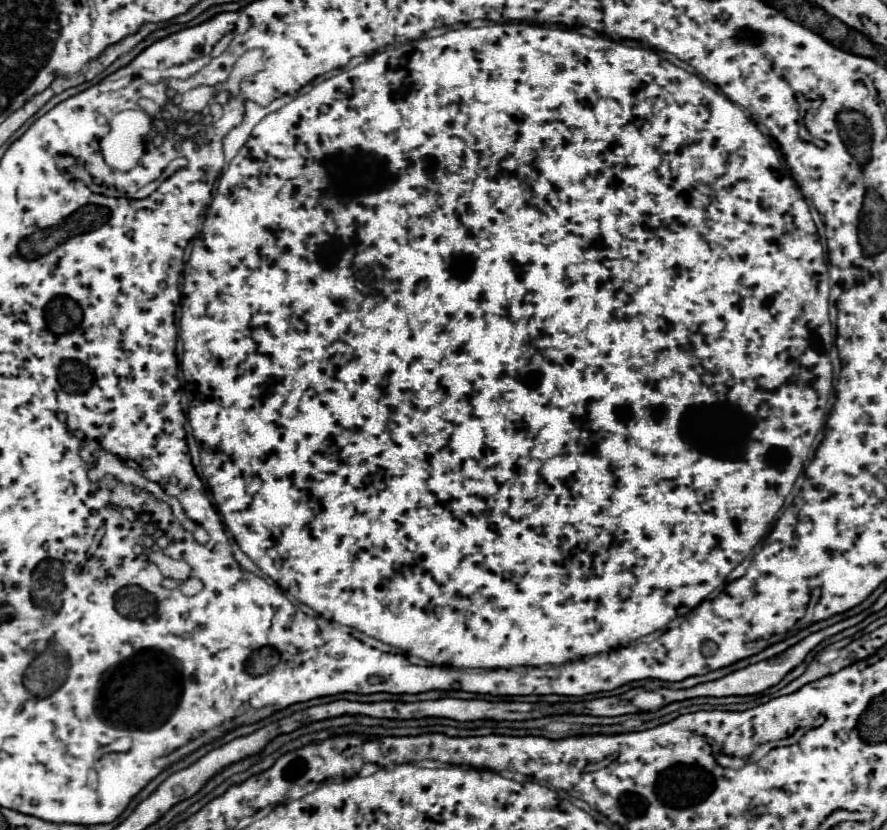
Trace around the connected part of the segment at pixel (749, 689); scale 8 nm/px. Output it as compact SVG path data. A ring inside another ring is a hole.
M840 621L840 623L832 625L832 627L826 627L826 629L822 629L822 631L816 631L816 633L812 633L812 635L808 635L806 639L802 639L800 643L796 643L794 647L786 649L782 655L776 655L776 657L766 659L766 661L760 661L760 663L756 663L756 665L748 665L748 667L744 667L744 669L732 671L732 673L728 673L726 677L716 679L716 681L710 681L710 683L700 683L700 685L696 685L696 687L678 689L678 691L676 691L676 689L668 689L668 687L662 687L662 689L660 689L660 695L664 697L664 705L674 703L674 701L682 701L682 699L692 699L692 697L724 697L724 695L756 695L756 693L762 693L762 691L774 687L776 683L780 683L780 681L784 679L784 675L790 673L796 665L800 665L800 663L804 661L804 657L806 657L820 641L824 641L824 639L836 635L836 633L842 631L844 627L846 627L844 621Z

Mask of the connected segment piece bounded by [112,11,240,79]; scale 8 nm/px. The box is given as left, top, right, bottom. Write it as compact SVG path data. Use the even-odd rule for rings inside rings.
M236 11L236 13L220 13L220 15L216 15L214 19L202 23L202 25L188 27L188 29L182 29L182 31L178 31L178 33L172 33L172 35L168 35L168 37L156 41L156 43L150 45L148 49L144 49L130 65L126 65L126 67L122 67L120 71L116 71L116 73L112 75L112 79L120 79L120 77L124 77L124 75L134 75L136 71L148 69L148 67L152 67L152 69L168 69L168 67L176 67L176 65L188 63L188 61L192 61L192 59L210 55L212 47L222 39L222 35L226 35L226 33L230 33L230 31L234 29L234 23L236 23L238 17L240 17L240 11Z

